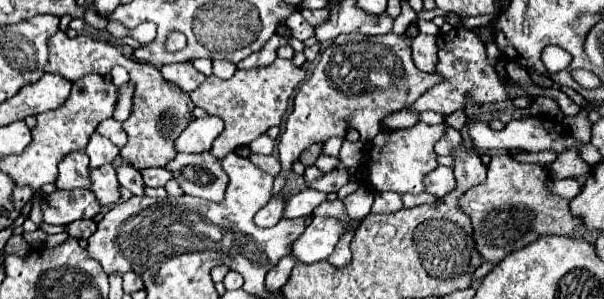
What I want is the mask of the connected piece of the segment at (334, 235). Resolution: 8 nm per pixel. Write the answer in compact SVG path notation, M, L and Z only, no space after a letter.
M314 216L306 230L292 242L290 254L296 258L298 264L328 260L340 238L340 232L344 232L344 226L338 220Z

